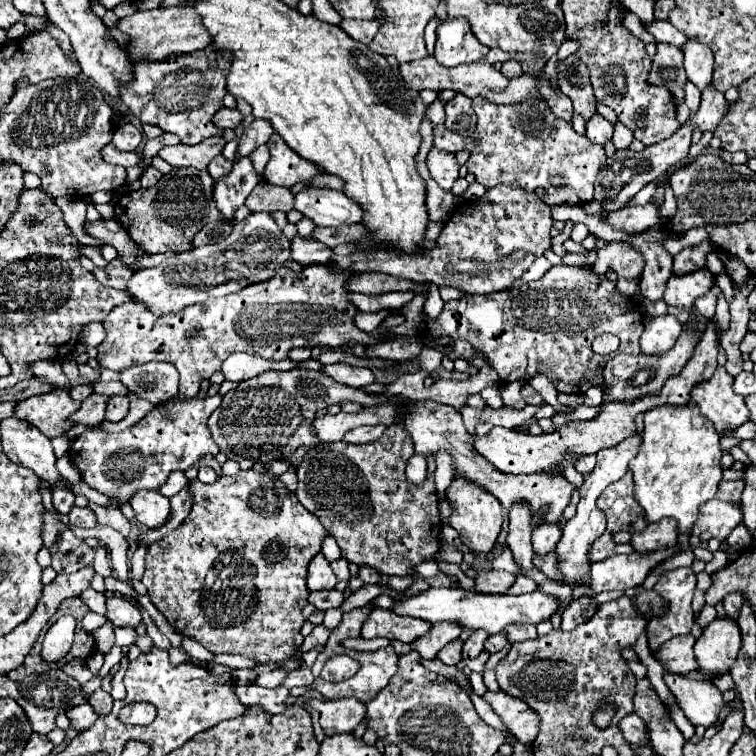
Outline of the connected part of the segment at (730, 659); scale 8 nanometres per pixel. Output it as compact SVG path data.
M715 618L695 644L695 658L701 672L725 672L735 664L741 648L741 630L731 618Z

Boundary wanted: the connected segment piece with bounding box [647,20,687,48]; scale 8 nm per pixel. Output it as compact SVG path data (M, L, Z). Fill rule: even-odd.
M655 20L651 26L647 26L647 32L653 34L657 42L667 42L667 44L673 44L679 48L687 40L687 36L681 34L679 30L675 30L675 26L671 26L669 20Z

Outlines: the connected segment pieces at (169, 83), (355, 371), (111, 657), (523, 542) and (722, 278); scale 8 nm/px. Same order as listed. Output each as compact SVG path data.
M199 50L195 54L179 54L179 56L169 56L165 60L131 60L133 64L133 80L129 84L123 84L121 88L121 104L141 122L159 126L163 132L175 134L181 138L181 144L193 146L203 142L205 138L211 136L223 136L223 130L213 124L213 116L217 110L223 108L223 96L227 94L227 66L217 54L219 50Z
M345 362L321 366L321 372L331 376L335 382L345 384L345 386L353 386L353 388L361 388L361 386L367 386L367 384L375 382L371 370L359 368L359 366L349 366Z
M116 644L111 648L111 650L104 655L104 664L101 668L101 671L99 671L99 676L104 677L106 676L110 669L119 663L120 659L122 658L122 649L120 646L117 646Z
M515 502L509 510L509 534L507 546L513 552L515 562L521 568L531 568L533 548L531 548L531 532L533 532L533 512L527 502Z
M723 272L723 274L717 274L717 278L715 278L715 284L721 288L721 292L725 294L725 298L727 298L727 302L731 302L731 298L733 298L733 280Z

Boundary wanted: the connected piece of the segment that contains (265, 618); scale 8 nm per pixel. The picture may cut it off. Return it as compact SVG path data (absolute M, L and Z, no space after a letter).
M271 460L267 464L263 474L255 472L255 470L241 470L237 476L221 476L217 482L213 484L203 484L199 480L193 480L189 484L189 490L193 494L193 508L187 516L187 520L173 532L169 532L165 538L161 538L159 542L153 542L149 546L149 552L147 552L147 568L145 568L145 574L141 578L141 582L145 584L153 604L157 606L157 610L167 618L167 622L183 636L187 638L193 638L197 640L199 644L203 644L207 650L215 652L215 654L241 654L241 656L247 656L247 658L253 658L257 660L259 664L269 664L269 662L275 662L275 664L281 664L281 670L297 670L301 666L299 660L291 660L297 652L297 648L301 646L303 642L303 636L299 634L305 618L303 618L303 608L307 604L307 586L305 586L305 576L307 576L307 564L311 562L311 558L315 554L321 552L321 544L323 544L323 538L329 536L329 532L323 528L323 524L319 522L319 518L315 518L315 514L307 512L299 500L295 498L293 492L287 490L287 486L279 480L279 476L283 474L283 470L279 466L289 466L291 468L291 462L289 460Z

